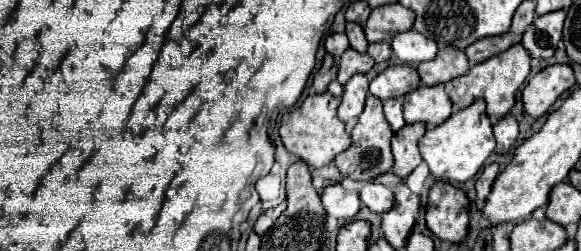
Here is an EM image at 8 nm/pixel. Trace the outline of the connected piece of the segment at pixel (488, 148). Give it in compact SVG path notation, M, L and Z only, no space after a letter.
M476 100L470 108L454 112L444 124L428 128L420 140L422 160L428 164L430 172L446 182L466 182L470 180L480 166L486 162L490 152L496 148L496 140L492 134L492 124L486 114L486 104Z

